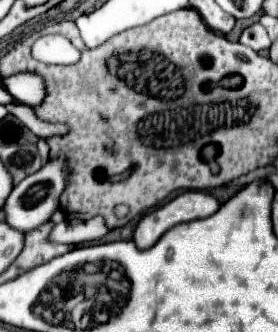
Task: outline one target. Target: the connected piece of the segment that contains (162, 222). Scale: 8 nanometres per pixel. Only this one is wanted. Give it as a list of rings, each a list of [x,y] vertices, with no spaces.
[[[184,191],[170,203],[144,215],[134,231],[138,249],[150,249],[170,227],[210,217],[220,209],[220,201],[206,191]]]

